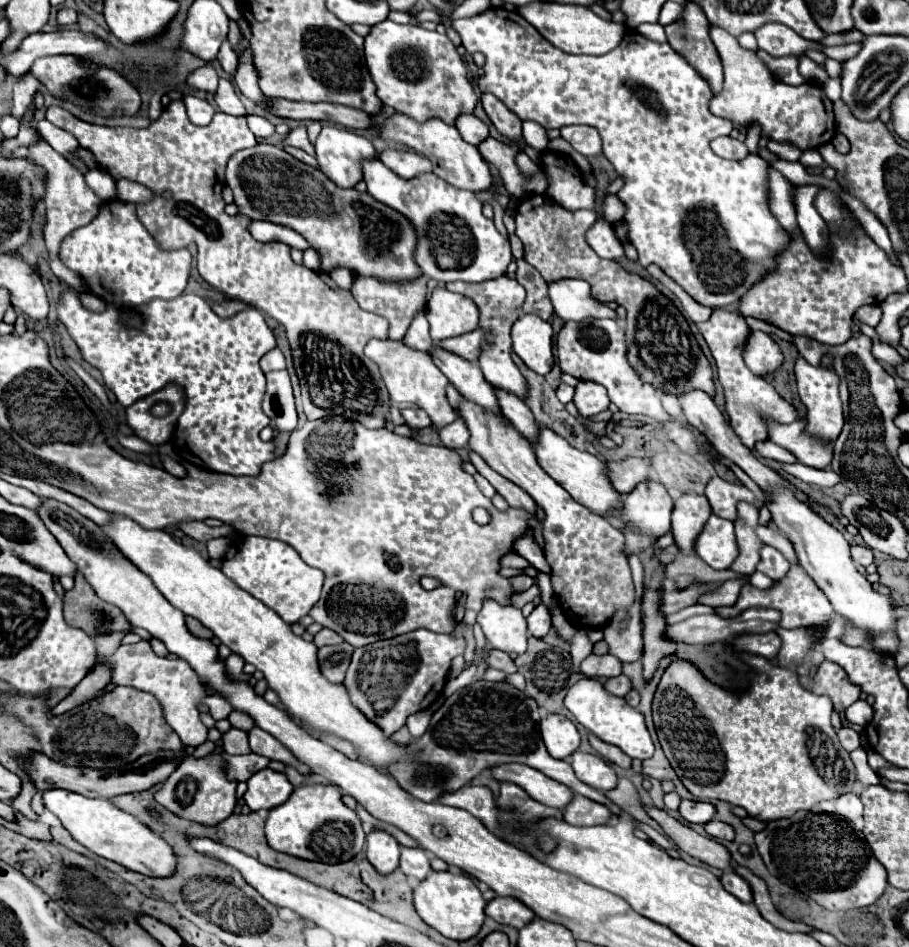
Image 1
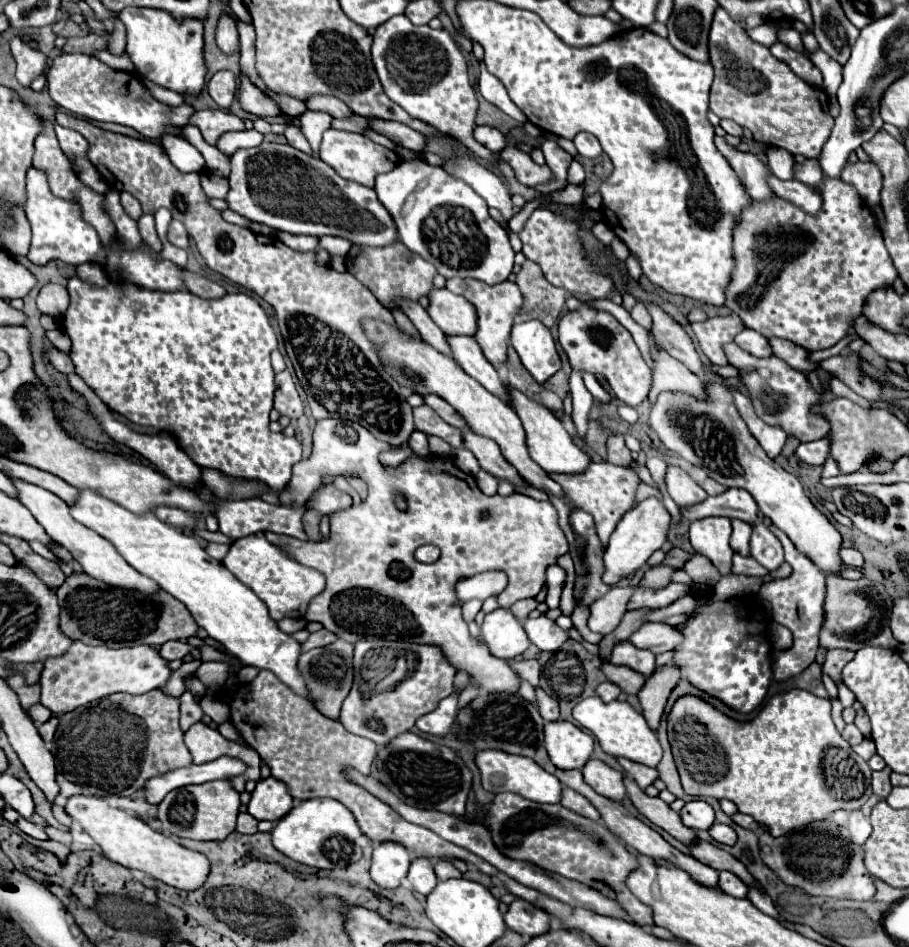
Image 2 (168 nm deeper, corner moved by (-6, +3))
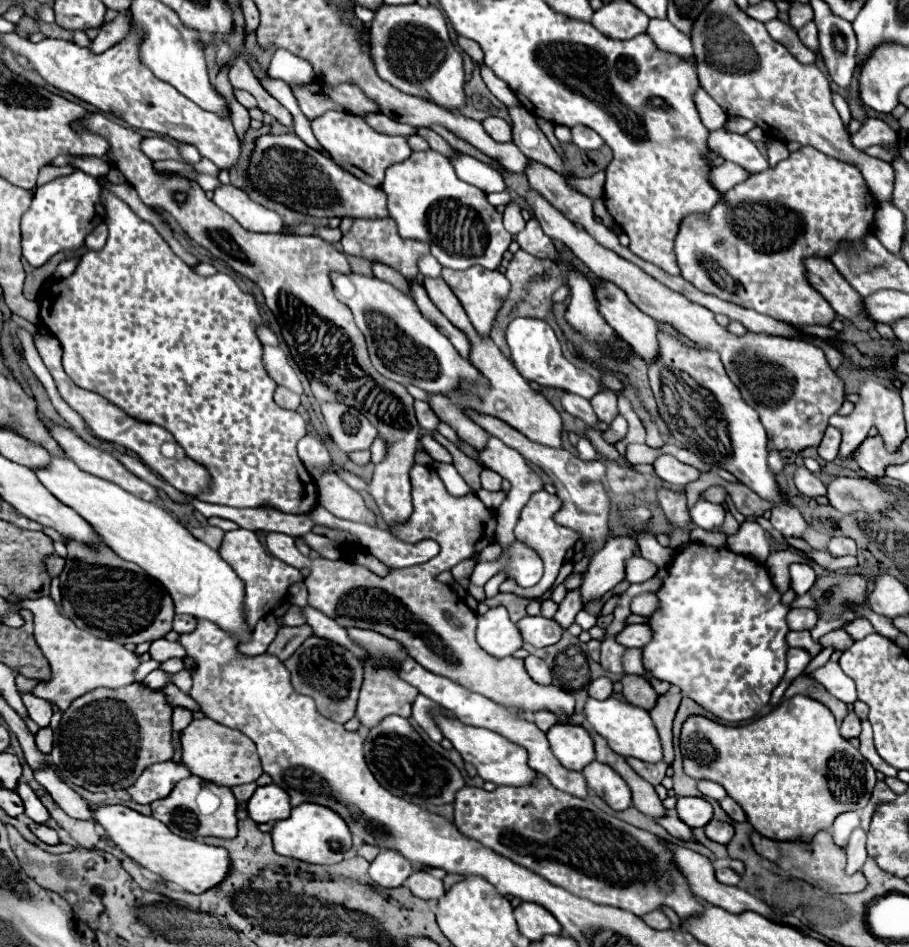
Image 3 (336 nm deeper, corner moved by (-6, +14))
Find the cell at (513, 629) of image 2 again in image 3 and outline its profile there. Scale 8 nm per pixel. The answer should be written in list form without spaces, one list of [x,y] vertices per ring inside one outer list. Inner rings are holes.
[[[504,607],[488,609],[484,615],[478,615],[476,629],[478,645],[492,657],[508,657],[522,647],[522,637],[518,627],[510,621]]]

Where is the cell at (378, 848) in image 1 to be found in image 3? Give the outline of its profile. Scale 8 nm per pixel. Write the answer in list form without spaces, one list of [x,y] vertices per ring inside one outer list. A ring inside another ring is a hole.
[[[392,849],[380,851],[380,855],[370,863],[370,877],[380,887],[400,887],[408,877],[412,875],[412,865],[406,861],[400,853],[394,853]]]

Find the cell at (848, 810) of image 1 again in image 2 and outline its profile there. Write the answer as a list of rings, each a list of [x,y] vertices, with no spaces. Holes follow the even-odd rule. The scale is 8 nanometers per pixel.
[[[860,810],[850,812],[850,818],[848,818],[848,830],[850,830],[852,842],[856,842],[856,844],[864,844],[864,842],[868,840],[870,832],[872,832],[868,818],[866,818]]]

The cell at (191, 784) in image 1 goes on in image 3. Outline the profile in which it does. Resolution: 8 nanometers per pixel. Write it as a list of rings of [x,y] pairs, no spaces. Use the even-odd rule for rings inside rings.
[[[186,777],[184,781],[178,781],[172,789],[172,793],[160,801],[154,801],[152,803],[152,817],[162,821],[172,833],[184,837],[184,839],[200,839],[200,837],[224,837],[224,839],[232,839],[236,837],[238,829],[236,829],[236,799],[232,795],[232,791],[228,787],[218,787],[218,785],[212,785],[212,783],[206,783],[202,781],[200,777]],[[202,787],[210,787],[212,793],[216,793],[220,797],[220,811],[204,817],[198,813],[198,807],[196,807],[196,795],[200,793]]]

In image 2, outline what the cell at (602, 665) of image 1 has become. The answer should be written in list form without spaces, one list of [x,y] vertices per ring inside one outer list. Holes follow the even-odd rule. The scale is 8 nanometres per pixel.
[[[602,662],[600,670],[604,672],[604,676],[610,682],[618,684],[622,688],[622,692],[628,692],[628,694],[638,694],[638,690],[644,684],[644,676],[628,666],[616,666],[612,662]]]

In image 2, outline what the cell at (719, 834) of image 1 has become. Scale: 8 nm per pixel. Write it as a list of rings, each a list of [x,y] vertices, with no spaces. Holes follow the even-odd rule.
[[[714,824],[710,830],[710,836],[716,840],[716,842],[722,842],[722,844],[728,844],[728,846],[732,846],[732,844],[736,844],[736,832],[734,832],[734,828],[732,826],[728,826],[728,824]]]

